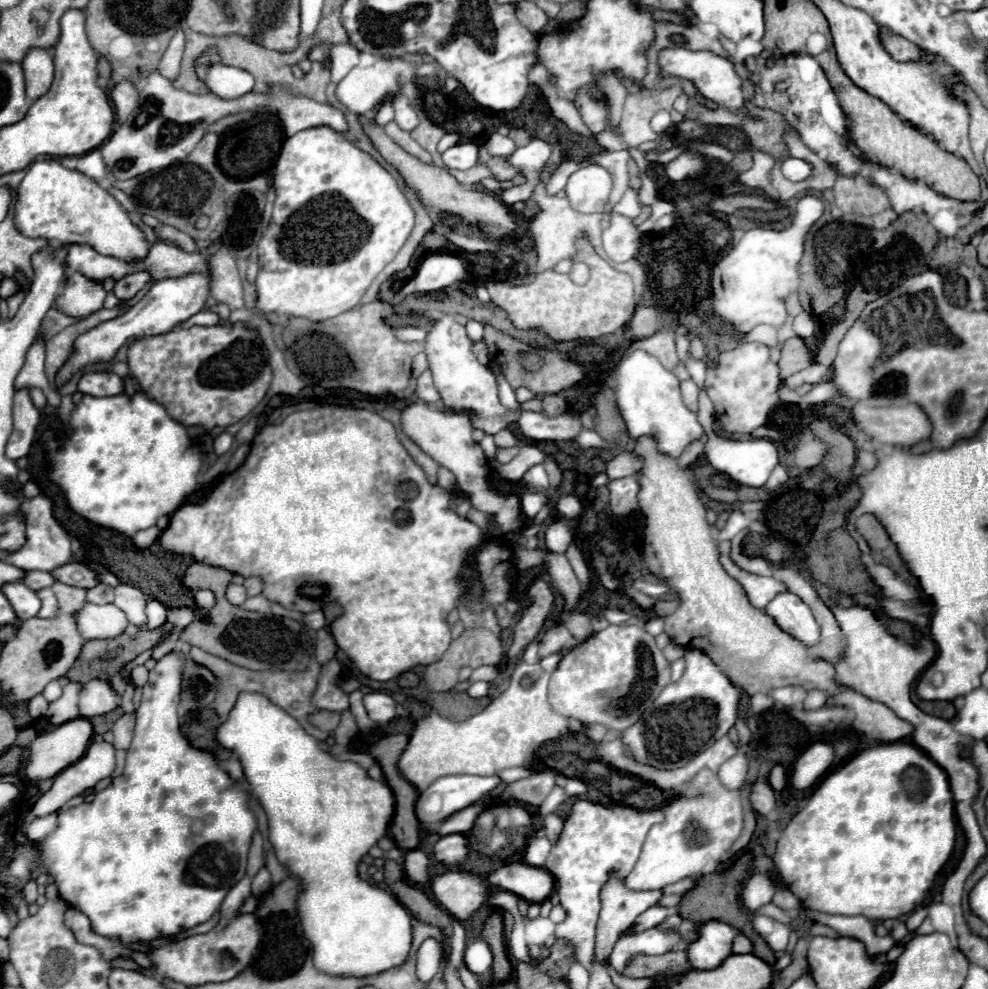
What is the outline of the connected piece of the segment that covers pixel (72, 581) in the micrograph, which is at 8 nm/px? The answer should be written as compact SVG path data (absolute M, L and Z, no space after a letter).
M68 563L68 565L62 565L60 569L54 569L52 575L66 583L66 585L76 585L76 587L96 587L100 583L98 579L98 573L92 571L90 567L82 565L82 563Z

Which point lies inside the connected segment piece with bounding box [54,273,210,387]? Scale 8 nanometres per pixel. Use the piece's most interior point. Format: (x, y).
(169, 302)

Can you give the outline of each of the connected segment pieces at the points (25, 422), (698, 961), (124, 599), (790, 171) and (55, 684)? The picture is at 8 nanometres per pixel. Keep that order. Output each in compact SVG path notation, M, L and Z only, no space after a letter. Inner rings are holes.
M26 387L18 389L14 395L14 429L6 445L6 455L10 459L20 459L30 453L30 447L36 437L36 427L40 423L40 413L30 399Z
M710 921L700 929L700 937L688 947L690 963L694 969L716 969L732 955L732 941L740 931L722 923Z
M128 583L118 585L114 591L116 591L114 605L126 613L128 621L134 625L146 623L146 611L144 609L146 609L148 599L144 597L144 593L138 587L132 587Z
M788 157L782 161L782 175L788 181L804 181L812 175L814 165L804 161L804 159L796 159L796 157Z
M52 681L52 683L48 683L42 695L44 695L46 701L50 701L50 703L56 701L56 699L62 695L62 683L60 683L60 681Z

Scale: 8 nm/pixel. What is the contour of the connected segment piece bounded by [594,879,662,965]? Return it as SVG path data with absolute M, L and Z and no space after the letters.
M610 879L604 889L602 889L602 909L600 909L600 919L596 925L596 947L594 947L594 959L602 965L610 961L610 953L620 939L622 933L626 933L638 915L642 915L646 909L654 907L662 899L662 891L630 891L626 885L618 879Z

